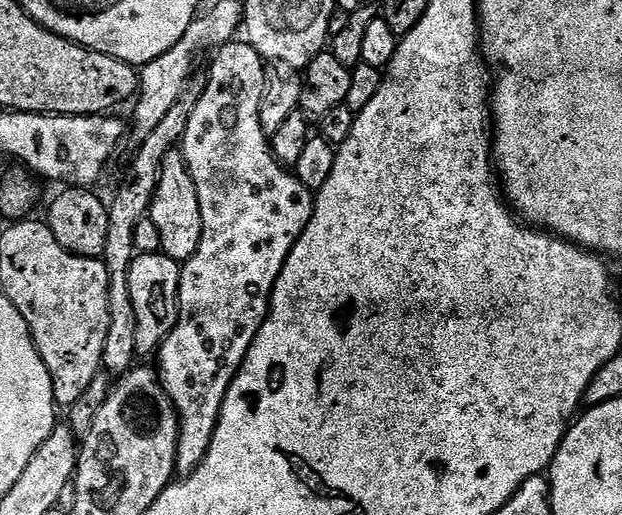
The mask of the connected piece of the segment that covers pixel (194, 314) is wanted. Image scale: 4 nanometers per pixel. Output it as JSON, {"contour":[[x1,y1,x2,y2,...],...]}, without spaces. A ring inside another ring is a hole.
{"contour":[[233,39,227,45,219,46,215,50,216,58,212,61,212,70,206,73,208,86,202,91,202,99,198,99,198,107,194,107,194,115,190,115,190,123,186,127,186,135,182,142,184,161,188,164,190,179,194,179,194,187,198,191,198,207,202,219,202,239,198,243,198,251,194,251,192,258,183,262,180,270,180,314,176,317,176,326,170,331,168,338,160,344,158,358,160,357,160,369,158,376,164,393,172,401,176,409,176,416,180,418,180,434,178,435,178,447,176,448,176,468,181,474,193,473,206,459,206,451,212,442,212,436,216,430,216,424,222,411,222,403,226,399,226,391,230,391,230,383,234,383,236,372,242,367,246,355,250,351,250,343,254,343,254,335,262,327,262,323,268,314,268,303,272,299,272,292,276,286,278,275,294,247,294,243,302,235,302,231,310,223,312,218,312,206,314,204,313,190,307,189,296,178,295,172,289,171,285,166,279,165,272,153,269,138,262,131,262,119,260,118,260,104,262,103,262,91,266,84,266,62,264,58,250,47,243,39]]}

